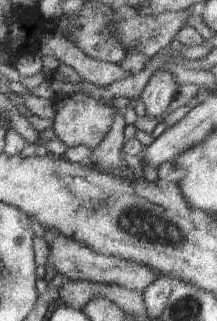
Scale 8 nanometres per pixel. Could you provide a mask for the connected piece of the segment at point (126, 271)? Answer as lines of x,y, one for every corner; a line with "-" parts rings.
56,235
52,245
48,247
48,263
51,264
56,273
62,274
66,280
70,281
90,281
98,284
117,284
125,289
135,290
140,293
144,291
152,281
156,281
158,277
162,277
158,271
152,271
146,265
139,265
134,261
124,261
111,256
104,256
95,253
93,250
74,242
68,237

